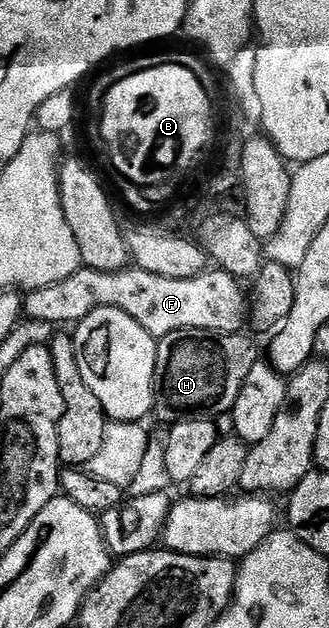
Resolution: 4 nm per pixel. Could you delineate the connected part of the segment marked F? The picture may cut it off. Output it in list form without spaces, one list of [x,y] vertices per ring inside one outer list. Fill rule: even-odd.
[[[81,268],[73,272],[73,276],[57,280],[57,284],[26,291],[22,295],[23,313],[35,322],[59,326],[62,322],[78,324],[97,308],[121,308],[121,312],[133,316],[133,320],[137,320],[137,324],[157,340],[169,332],[182,330],[235,334],[244,329],[249,312],[246,293],[240,286],[237,278],[218,268],[208,269],[189,280],[169,280],[138,268],[124,268],[117,272]]]

